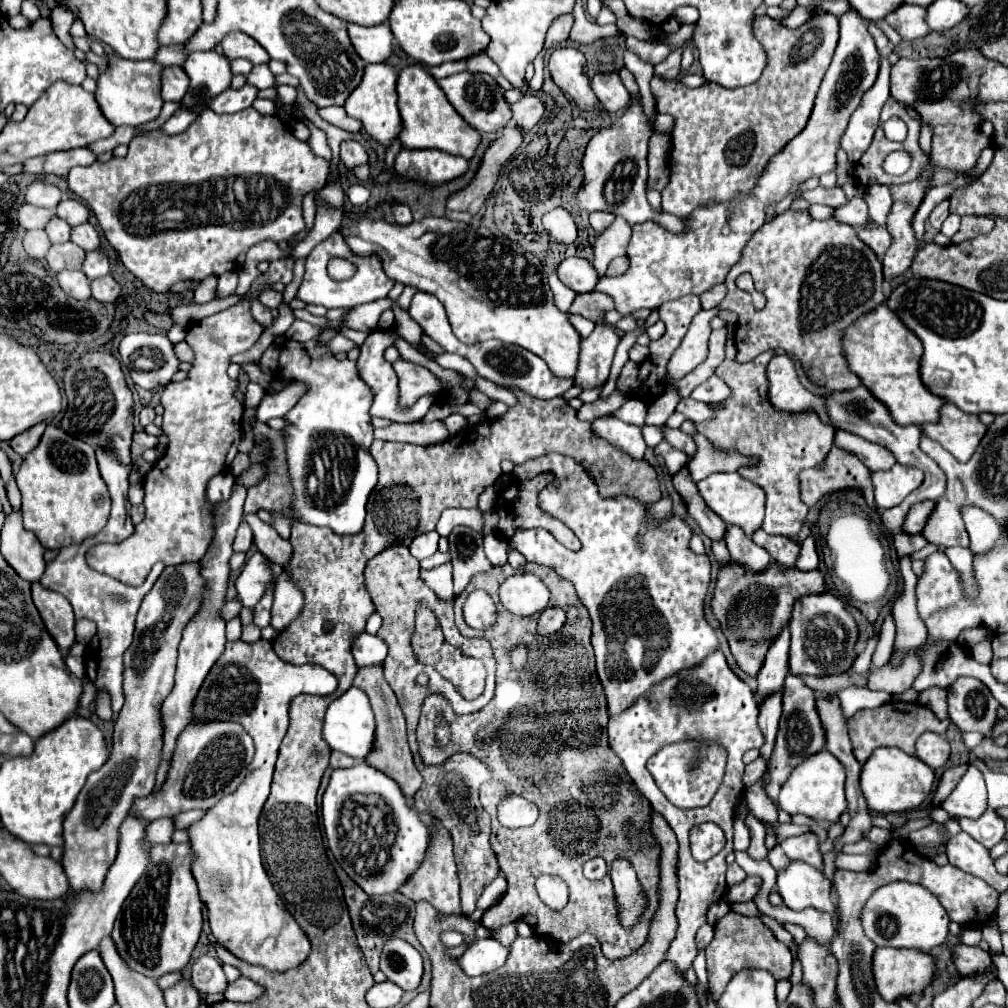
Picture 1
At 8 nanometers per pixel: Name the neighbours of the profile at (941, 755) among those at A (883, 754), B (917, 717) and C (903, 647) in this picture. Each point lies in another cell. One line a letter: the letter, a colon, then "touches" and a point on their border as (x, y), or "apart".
A: touches (924, 762)
B: touches (922, 733)
C: apart

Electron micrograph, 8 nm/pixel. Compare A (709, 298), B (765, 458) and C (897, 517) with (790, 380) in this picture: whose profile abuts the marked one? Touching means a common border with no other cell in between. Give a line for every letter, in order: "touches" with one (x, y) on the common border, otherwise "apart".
A: apart
B: touches (767, 391)
C: touches (825, 410)

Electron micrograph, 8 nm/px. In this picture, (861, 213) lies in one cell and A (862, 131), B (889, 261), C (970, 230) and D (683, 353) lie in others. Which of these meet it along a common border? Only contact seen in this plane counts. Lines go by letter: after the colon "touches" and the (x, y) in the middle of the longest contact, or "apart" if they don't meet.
A: apart
B: apart
C: apart
D: touches (843, 223)

